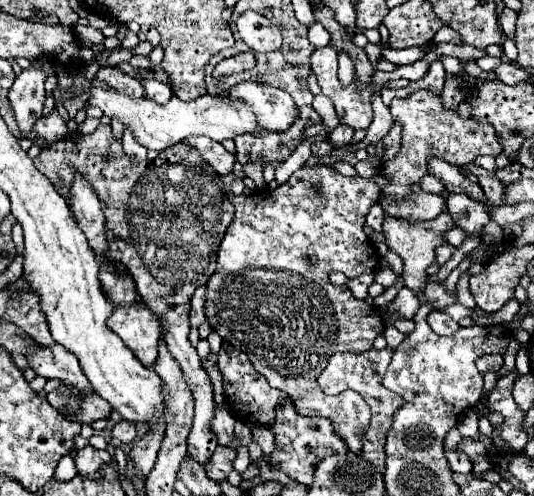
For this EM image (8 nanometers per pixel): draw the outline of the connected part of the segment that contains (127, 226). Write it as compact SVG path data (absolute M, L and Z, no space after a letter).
M98 125L90 135L78 133L78 139L62 139L42 147L34 165L52 181L64 199L66 191L70 191L74 171L90 179L90 187L98 191L106 215L106 255L126 269L130 267L128 271L136 281L140 299L160 319L166 319L166 347L178 359L196 403L194 427L188 435L188 455L206 465L218 445L216 435L210 431L214 397L196 347L188 341L188 311L196 287L206 285L216 271L218 247L234 215L220 175L204 163L194 147L182 143L160 151L146 165L136 165L122 151L122 143L112 135L110 125Z

